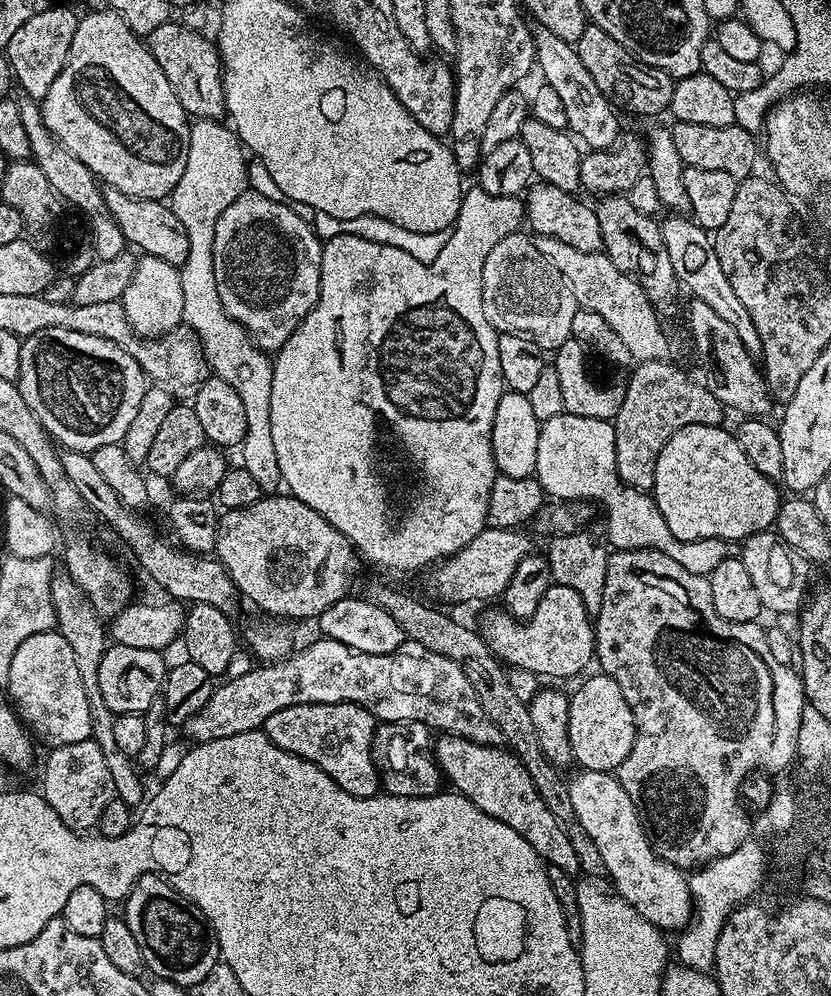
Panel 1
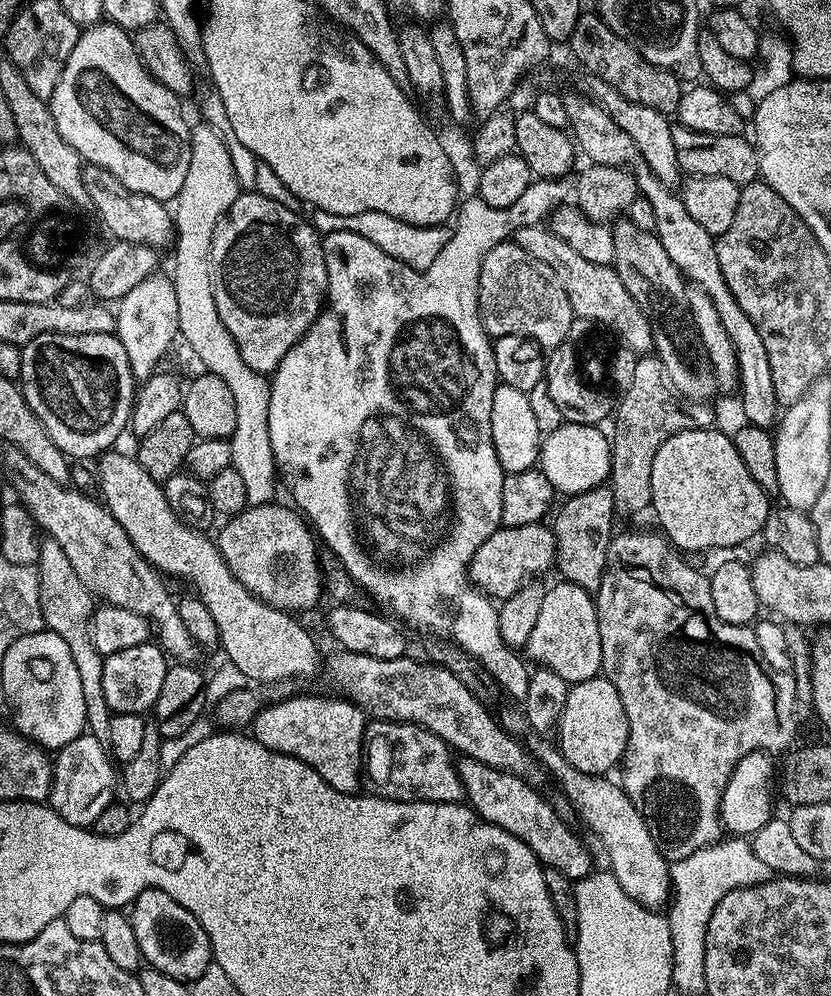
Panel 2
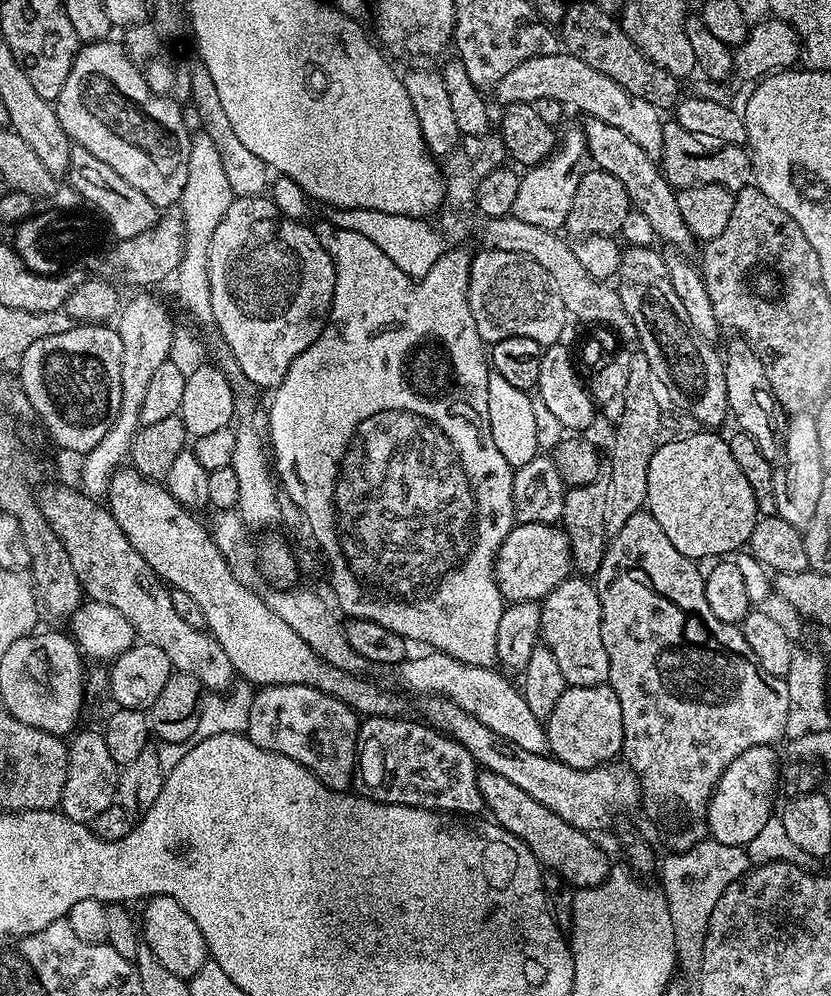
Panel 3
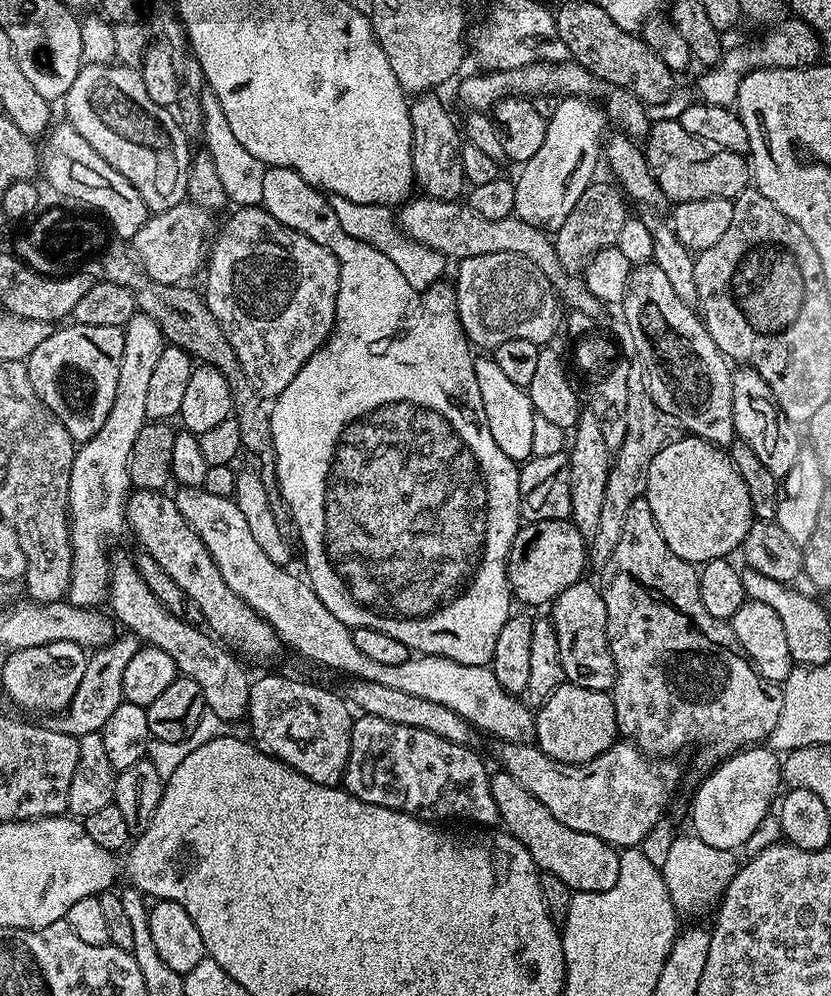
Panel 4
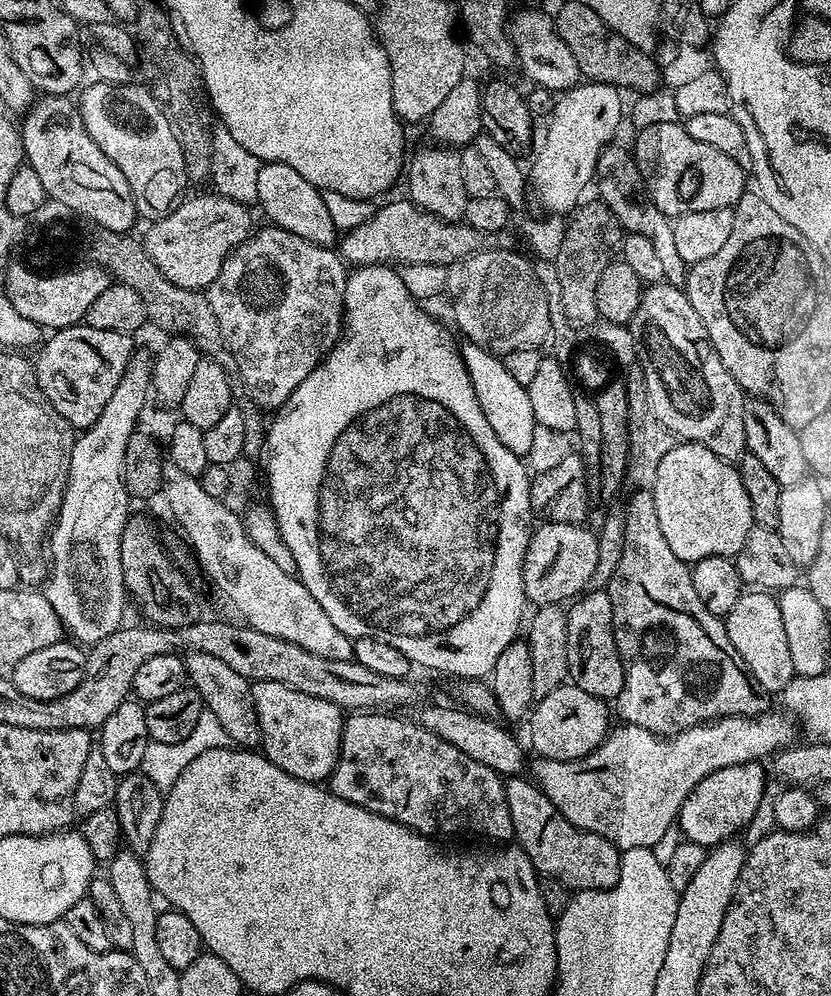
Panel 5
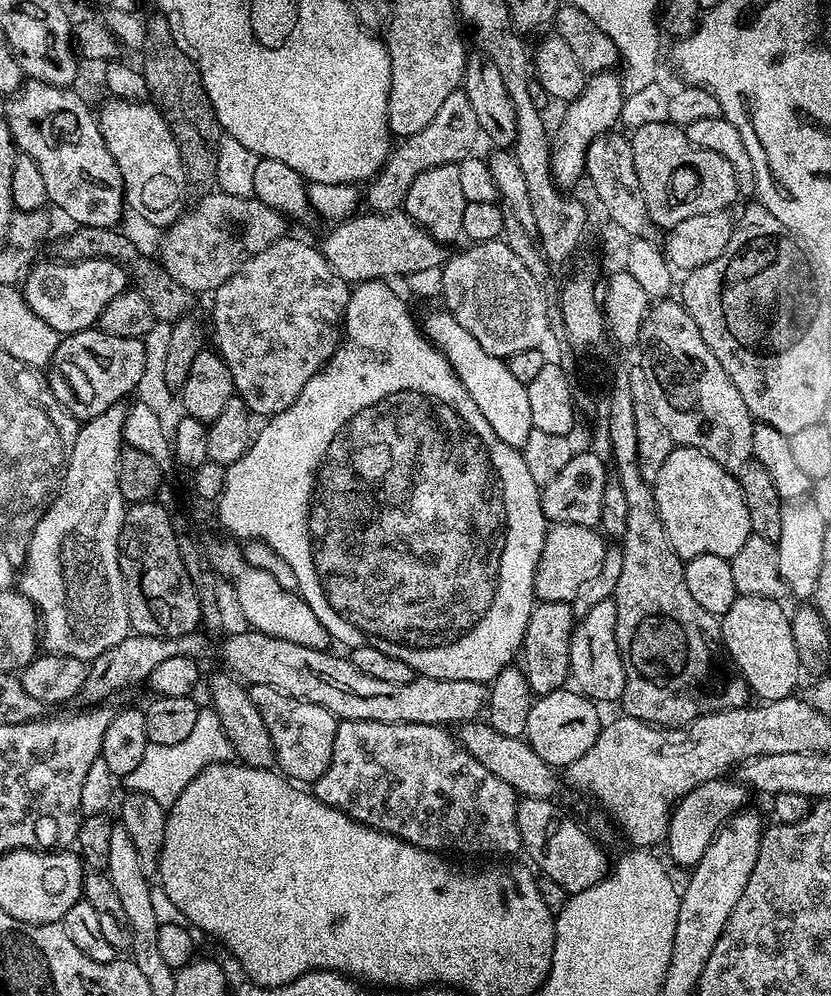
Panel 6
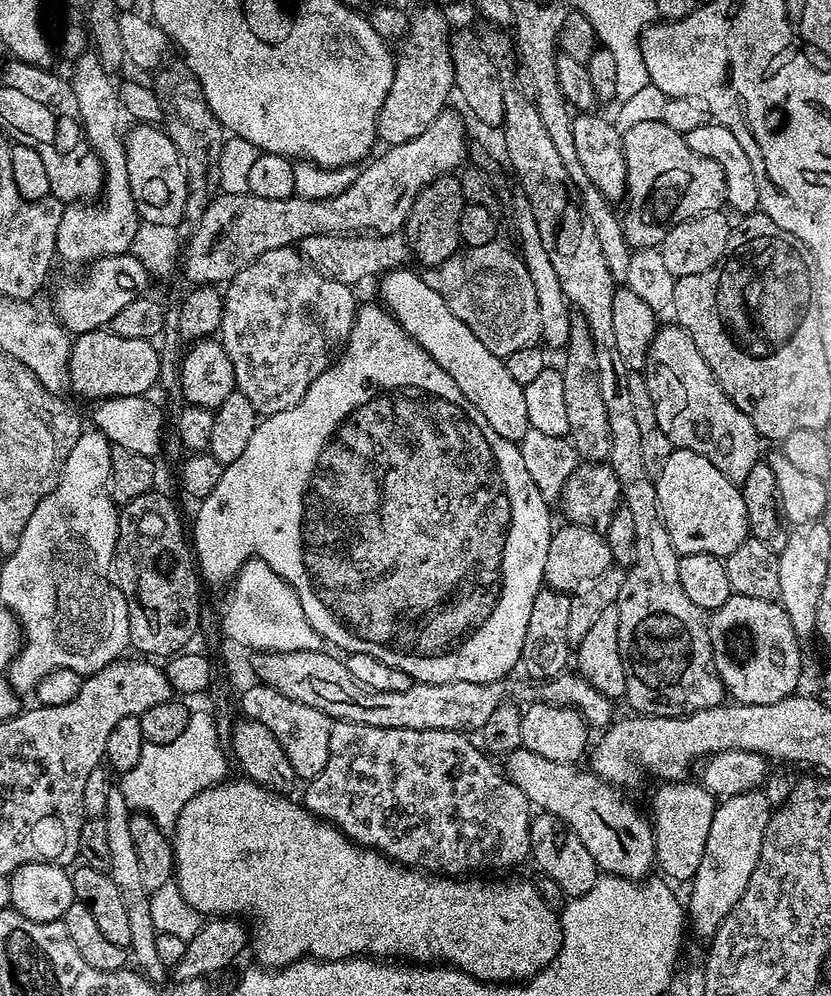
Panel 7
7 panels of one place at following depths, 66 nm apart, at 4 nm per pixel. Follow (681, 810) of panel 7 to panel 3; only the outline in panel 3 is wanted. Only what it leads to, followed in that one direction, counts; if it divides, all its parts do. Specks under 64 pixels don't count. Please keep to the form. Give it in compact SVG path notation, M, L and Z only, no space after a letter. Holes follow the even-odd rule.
M773 745L750 747L730 762L716 783L711 802L708 803L707 822L711 839L722 844L745 847L772 818L772 804L782 772L776 750Z

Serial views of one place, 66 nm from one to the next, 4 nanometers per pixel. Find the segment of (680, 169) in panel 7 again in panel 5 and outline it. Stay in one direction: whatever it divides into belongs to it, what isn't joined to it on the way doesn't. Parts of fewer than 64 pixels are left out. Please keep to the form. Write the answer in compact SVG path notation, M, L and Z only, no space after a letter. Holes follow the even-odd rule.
M663 122L646 126L635 133L634 155L644 182L648 199L670 218L694 210L718 210L732 208L744 196L746 169L738 166L730 154L690 138L687 127L680 122Z

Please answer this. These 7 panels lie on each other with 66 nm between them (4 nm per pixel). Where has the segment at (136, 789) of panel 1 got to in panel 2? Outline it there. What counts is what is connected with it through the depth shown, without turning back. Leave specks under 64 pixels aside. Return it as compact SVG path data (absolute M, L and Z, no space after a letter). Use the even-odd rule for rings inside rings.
M50 538L40 540L40 553L34 567L38 574L42 614L47 631L58 634L58 638L62 638L62 642L66 642L66 646L70 646L70 655L74 658L74 666L78 666L78 674L82 677L82 698L86 698L86 718L88 719L87 731L99 740L107 742L110 738L110 709L106 702L106 694L102 694L104 657L98 654L98 650L94 650L90 623L92 614L98 607L97 601L92 592L86 590L86 586L82 586L82 578L78 578L78 574L74 571L74 565L70 563L70 558L66 558L66 554L63 552L62 546L58 546L58 542L54 542Z

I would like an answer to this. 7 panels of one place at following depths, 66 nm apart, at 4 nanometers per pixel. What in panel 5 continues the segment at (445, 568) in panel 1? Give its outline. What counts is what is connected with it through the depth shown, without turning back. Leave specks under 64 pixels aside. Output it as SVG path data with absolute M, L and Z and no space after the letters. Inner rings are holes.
M541 523L528 539L522 562L524 599L529 605L571 602L591 585L594 566L598 566L597 533L584 524Z

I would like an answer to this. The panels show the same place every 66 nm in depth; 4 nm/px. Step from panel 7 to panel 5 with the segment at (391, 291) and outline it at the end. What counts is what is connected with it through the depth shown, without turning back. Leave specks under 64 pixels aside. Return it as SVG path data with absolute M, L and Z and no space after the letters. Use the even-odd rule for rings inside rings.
M471 342L461 343L459 349L466 370L470 374L474 394L478 394L478 406L482 406L486 422L490 422L490 430L498 434L498 442L502 442L506 450L521 458L527 457L534 439L534 426L537 424L534 406L530 406L528 390L506 371L503 359L497 353L487 352L482 346Z

